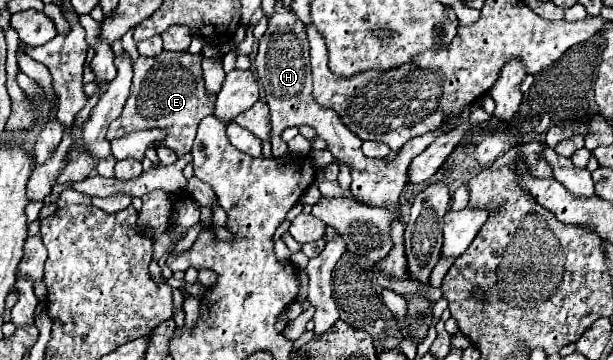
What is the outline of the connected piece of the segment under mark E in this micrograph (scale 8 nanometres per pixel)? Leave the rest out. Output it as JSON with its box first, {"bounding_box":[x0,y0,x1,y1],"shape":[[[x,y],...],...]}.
{"bounding_box":[113,52,215,154],"shape":[[[161,52],[155,58],[139,56],[133,62],[135,76],[131,84],[131,94],[127,98],[123,114],[113,124],[117,134],[163,128],[167,132],[163,146],[175,150],[177,154],[191,152],[199,122],[215,110],[215,96],[205,94],[201,58],[203,56],[193,56],[189,52]]]}

